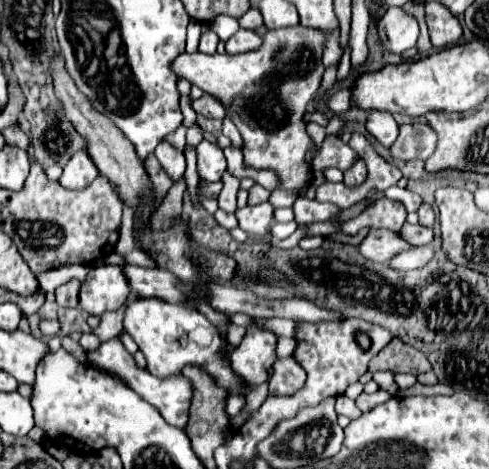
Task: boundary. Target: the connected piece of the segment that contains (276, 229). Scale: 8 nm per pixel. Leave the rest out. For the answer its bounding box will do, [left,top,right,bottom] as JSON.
[271,222,297,240]

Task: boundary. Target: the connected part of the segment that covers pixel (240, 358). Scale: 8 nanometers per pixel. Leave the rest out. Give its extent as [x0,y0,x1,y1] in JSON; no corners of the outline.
[231,326,275,388]

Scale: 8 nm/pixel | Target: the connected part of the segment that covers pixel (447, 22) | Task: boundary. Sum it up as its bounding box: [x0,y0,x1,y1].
[425,2,463,48]

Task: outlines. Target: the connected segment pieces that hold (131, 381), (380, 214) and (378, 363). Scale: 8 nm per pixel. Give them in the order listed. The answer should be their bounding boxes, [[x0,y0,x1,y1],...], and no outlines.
[[87,338,193,428],[340,198,407,236],[369,338,431,374]]

